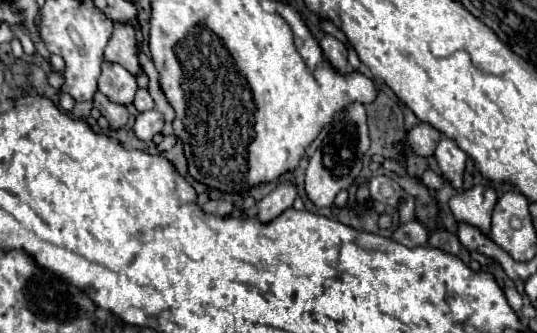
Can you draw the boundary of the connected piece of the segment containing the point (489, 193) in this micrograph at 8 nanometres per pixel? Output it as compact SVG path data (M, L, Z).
M474 186L450 198L450 210L456 220L476 226L484 236L490 234L490 216L498 196L492 188Z

